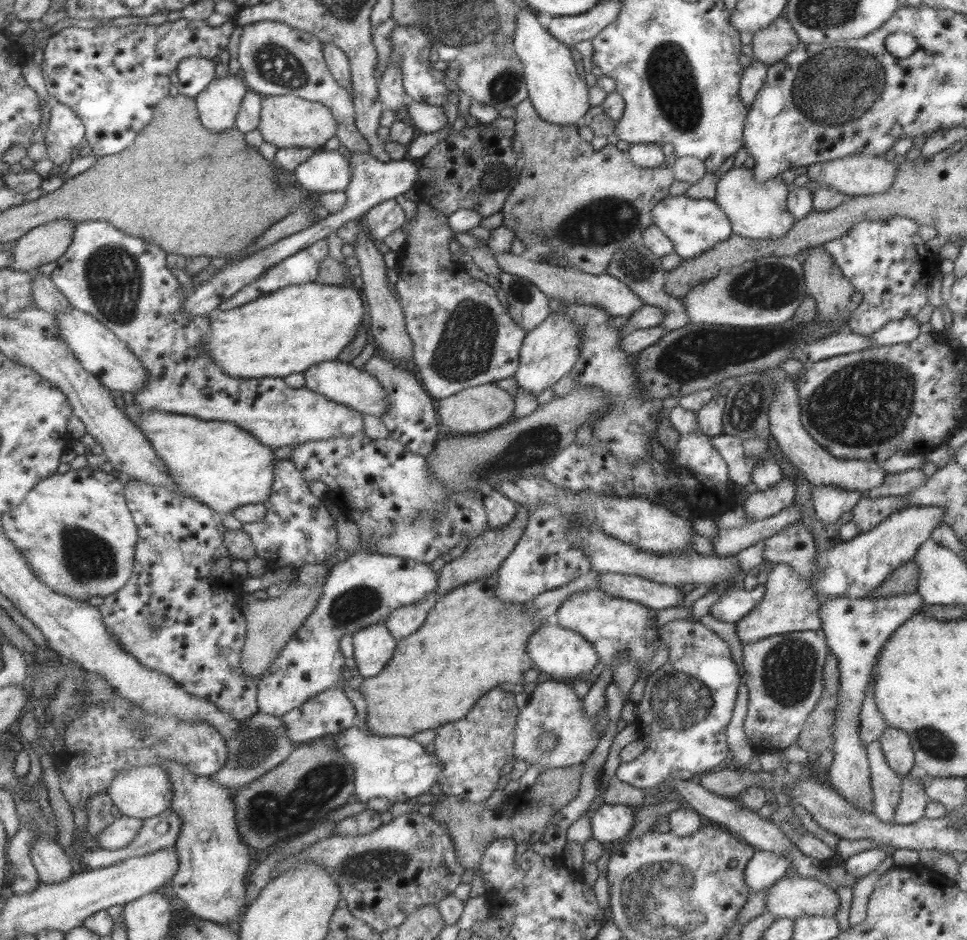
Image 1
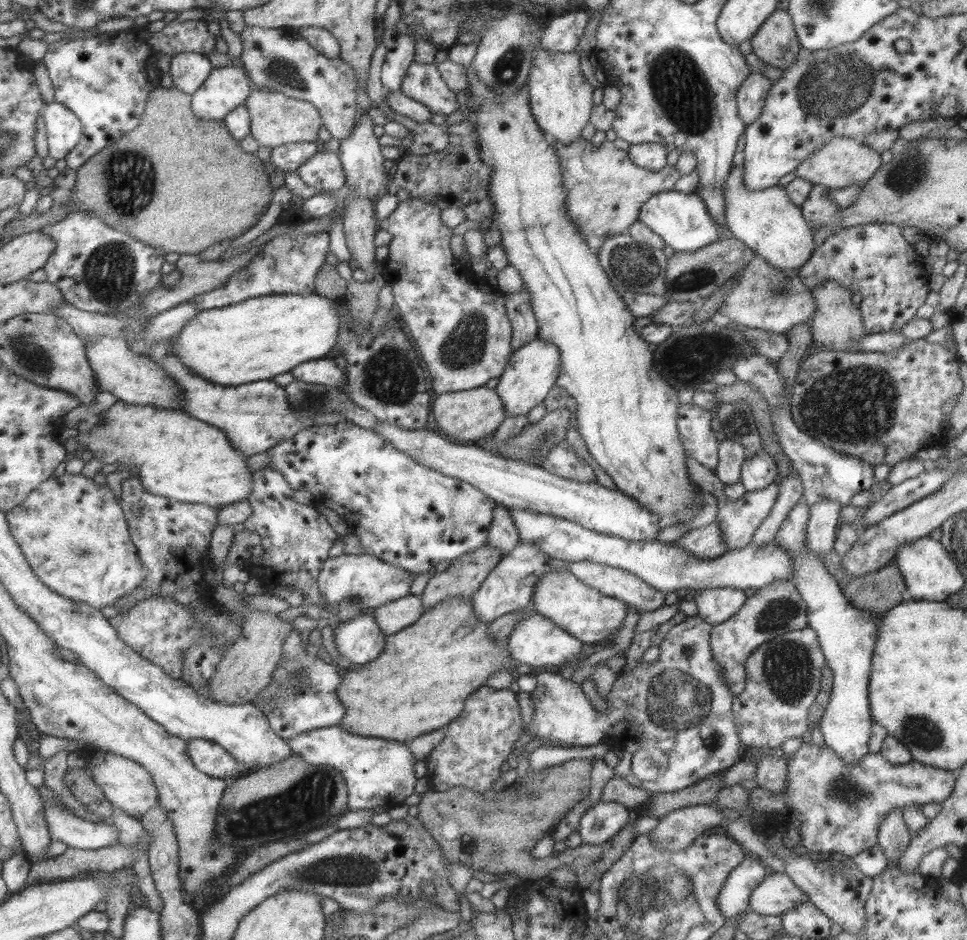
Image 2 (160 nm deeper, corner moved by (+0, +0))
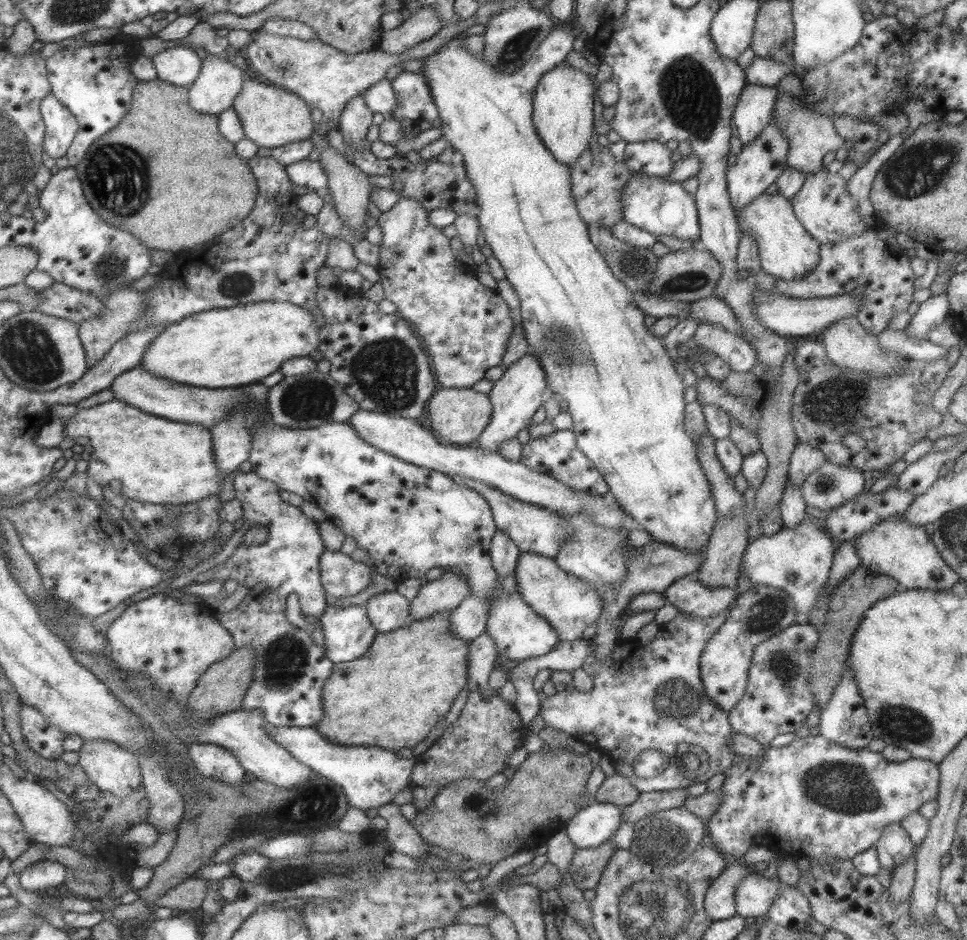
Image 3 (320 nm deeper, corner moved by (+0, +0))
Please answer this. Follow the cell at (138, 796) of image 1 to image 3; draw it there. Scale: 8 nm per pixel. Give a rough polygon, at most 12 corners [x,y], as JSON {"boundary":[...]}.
{"boundary":[[85,739],[78,765],[118,797],[142,784],[138,758],[116,742]]}

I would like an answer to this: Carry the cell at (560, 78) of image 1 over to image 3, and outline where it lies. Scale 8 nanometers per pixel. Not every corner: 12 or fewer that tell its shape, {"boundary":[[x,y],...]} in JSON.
{"boundary":[[561,62],[541,75],[532,121],[567,167],[593,128],[595,81]]}

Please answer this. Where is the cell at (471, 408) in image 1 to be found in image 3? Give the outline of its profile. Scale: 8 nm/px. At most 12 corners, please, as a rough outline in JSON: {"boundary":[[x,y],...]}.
{"boundary":[[437,388],[426,404],[441,445],[467,446],[491,420],[487,393]]}

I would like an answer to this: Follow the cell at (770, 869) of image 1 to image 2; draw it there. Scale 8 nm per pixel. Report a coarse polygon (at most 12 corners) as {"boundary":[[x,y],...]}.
{"boundary":[[741,860],[717,894],[726,920],[748,909],[751,890],[769,870]]}

